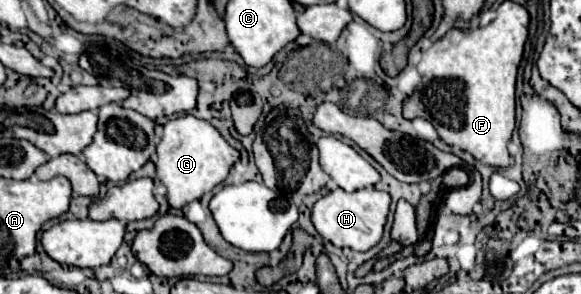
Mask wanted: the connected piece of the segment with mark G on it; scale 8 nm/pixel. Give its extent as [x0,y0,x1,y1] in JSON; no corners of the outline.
[156,115,240,209]

